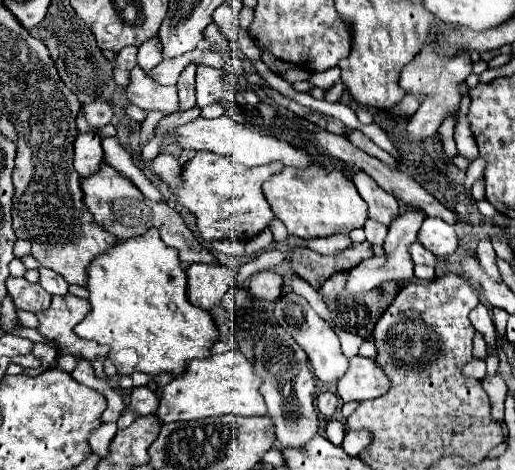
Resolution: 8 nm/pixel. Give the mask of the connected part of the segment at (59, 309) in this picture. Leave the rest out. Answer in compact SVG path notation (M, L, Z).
M65 294L53 296L51 306L41 312L37 332L43 336L45 342L55 344L59 354L73 354L93 362L99 356L107 356L109 348L97 342L79 340L73 334L73 326L87 314L87 300Z

